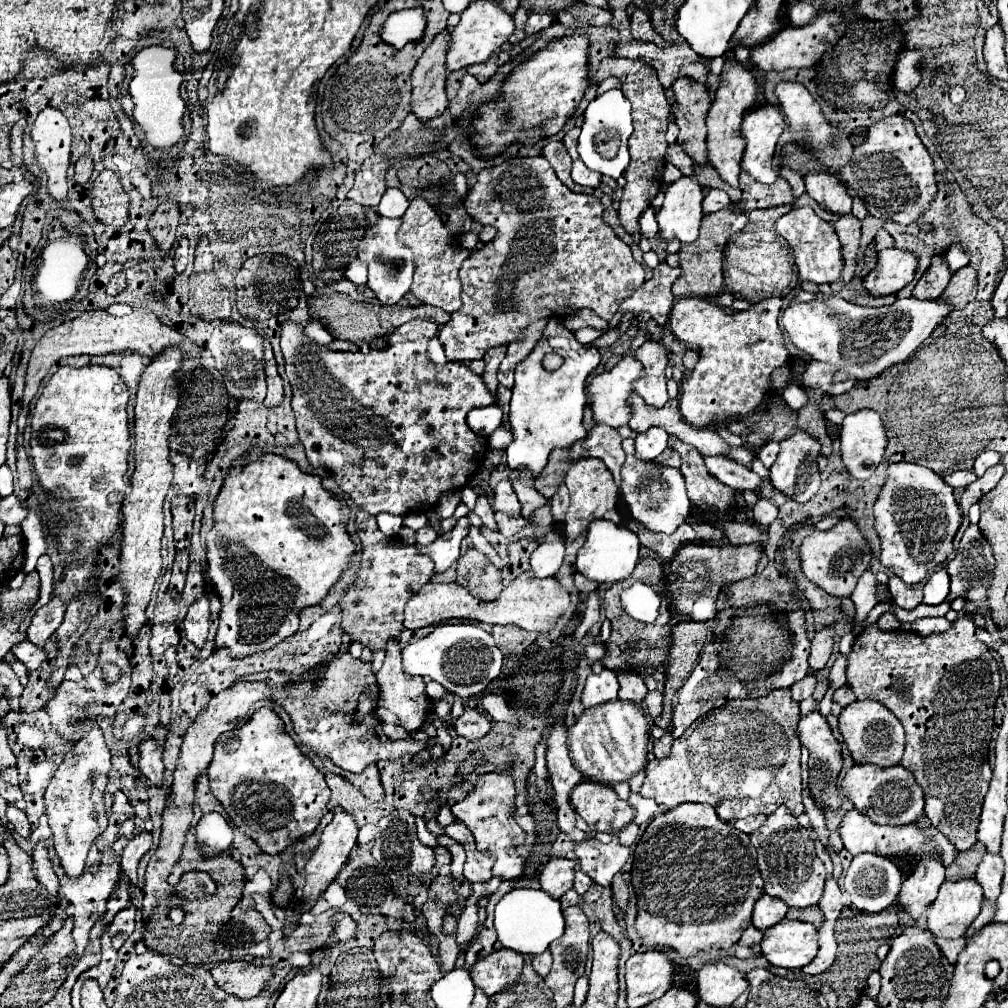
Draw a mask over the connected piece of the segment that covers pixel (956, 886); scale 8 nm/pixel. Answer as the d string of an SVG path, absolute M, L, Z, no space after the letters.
M975 878L945 882L939 888L937 900L929 906L927 924L935 936L959 938L979 916L983 890Z

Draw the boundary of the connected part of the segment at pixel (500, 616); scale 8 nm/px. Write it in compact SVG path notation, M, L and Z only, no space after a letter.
M531 572L519 574L509 586L503 588L497 600L481 600L473 596L465 586L451 582L451 584L425 584L407 604L405 608L405 628L417 630L447 618L469 618L489 624L517 624L531 632L549 632L555 620L567 610L569 606L569 592L557 584L555 578L537 578Z

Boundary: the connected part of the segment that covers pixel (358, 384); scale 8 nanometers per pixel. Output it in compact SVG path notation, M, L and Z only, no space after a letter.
M419 318L399 326L387 338L385 348L373 348L369 354L363 354L333 352L329 348L315 350L315 344L303 336L301 326L295 322L285 322L283 326L281 352L285 356L285 374L293 386L291 406L307 460L313 468L321 466L331 470L343 492L347 492L361 510L373 516L379 512L405 516L433 508L443 492L469 484L474 473L469 472L469 467L477 466L476 450L482 448L479 441L481 446L486 441L467 426L467 412L495 404L495 396L489 392L483 378L471 372L463 362L433 366L423 354L423 342L438 332L436 322Z

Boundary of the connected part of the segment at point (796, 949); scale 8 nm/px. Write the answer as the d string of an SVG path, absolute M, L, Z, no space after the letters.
M787 918L773 928L767 928L761 940L763 956L773 966L781 968L803 968L815 958L817 948L815 926Z

